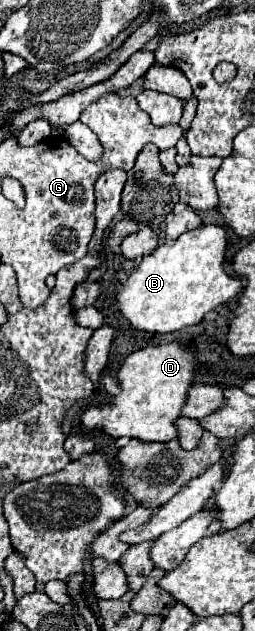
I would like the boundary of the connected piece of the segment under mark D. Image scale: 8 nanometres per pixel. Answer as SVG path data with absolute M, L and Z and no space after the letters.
M181 343L147 345L131 353L123 367L119 369L121 395L113 397L109 403L91 405L81 415L81 425L89 431L103 431L111 437L137 437L141 441L171 441L177 439L175 419L181 417L183 403L187 401L187 391L193 385L197 369L197 357L187 351Z

